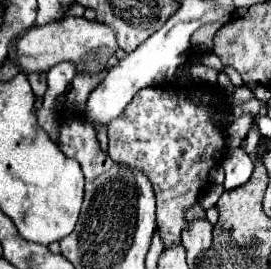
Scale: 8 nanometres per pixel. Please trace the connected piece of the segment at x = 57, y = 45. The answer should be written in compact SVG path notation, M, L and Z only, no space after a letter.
M69 16L59 24L35 26L17 40L17 58L19 66L25 72L47 72L51 66L67 60L75 64L77 74L95 76L107 66L107 62L115 56L117 50L119 50L117 36L113 34L111 26L77 16Z

